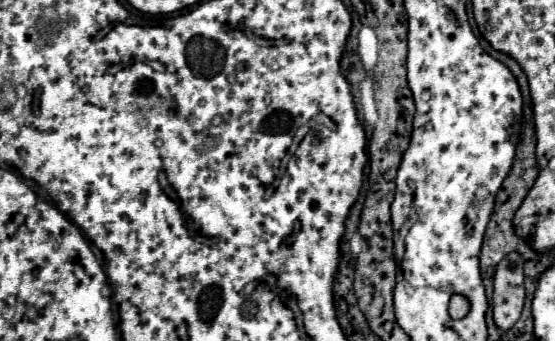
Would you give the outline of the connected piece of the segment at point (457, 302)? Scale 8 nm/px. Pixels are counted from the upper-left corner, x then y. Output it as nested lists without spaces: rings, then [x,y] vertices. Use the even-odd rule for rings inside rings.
[[[452,296],[450,300],[450,316],[462,318],[468,312],[468,300],[464,296]]]

